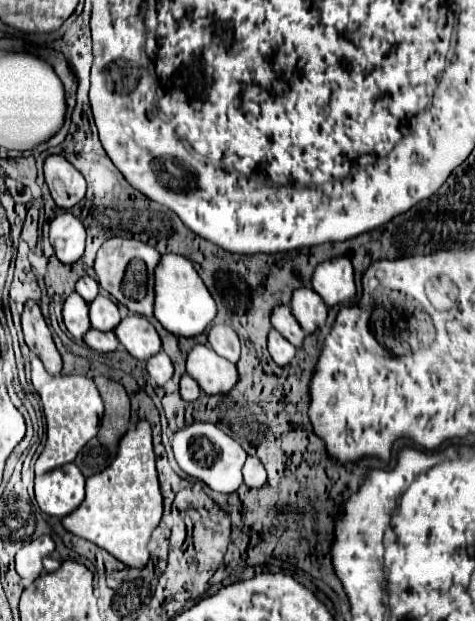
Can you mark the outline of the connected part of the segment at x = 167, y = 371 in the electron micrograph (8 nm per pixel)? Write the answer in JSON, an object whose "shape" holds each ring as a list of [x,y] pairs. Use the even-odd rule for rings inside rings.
{"shape":[[[161,350],[147,360],[147,372],[155,380],[157,386],[163,386],[173,376],[173,364],[171,364],[169,356]]]}

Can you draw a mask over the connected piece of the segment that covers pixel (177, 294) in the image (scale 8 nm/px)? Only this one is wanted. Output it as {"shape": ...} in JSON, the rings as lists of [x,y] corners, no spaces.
{"shape":[[[179,254],[161,256],[161,262],[157,264],[157,270],[155,270],[155,312],[153,314],[165,330],[169,330],[171,334],[179,334],[179,336],[199,336],[215,318],[215,302],[209,290],[205,288],[203,280],[195,274],[195,268],[187,258],[181,258]]]}

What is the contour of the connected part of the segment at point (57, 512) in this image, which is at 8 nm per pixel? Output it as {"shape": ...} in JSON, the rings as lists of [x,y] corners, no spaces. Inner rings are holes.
{"shape":[[[65,464],[35,478],[35,498],[45,514],[63,518],[83,502],[85,478],[75,464]]]}

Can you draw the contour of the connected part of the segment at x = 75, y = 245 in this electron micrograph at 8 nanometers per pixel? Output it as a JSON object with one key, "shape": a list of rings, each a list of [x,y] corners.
{"shape":[[[71,212],[59,214],[51,222],[51,246],[61,262],[73,264],[85,250],[85,228]]]}

